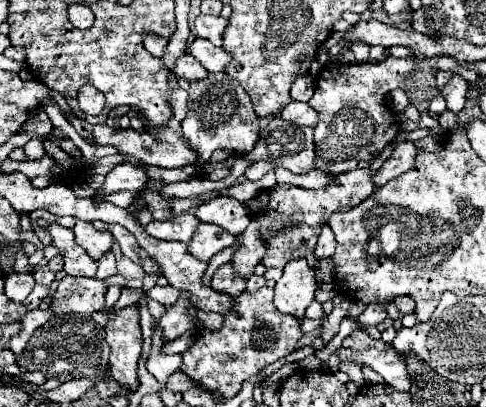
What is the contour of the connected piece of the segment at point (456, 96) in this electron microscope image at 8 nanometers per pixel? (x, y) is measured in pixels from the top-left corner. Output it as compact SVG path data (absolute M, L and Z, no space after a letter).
M454 73L452 79L440 89L440 95L446 99L448 111L454 111L454 113L464 109L466 93L468 93L468 83L458 73Z

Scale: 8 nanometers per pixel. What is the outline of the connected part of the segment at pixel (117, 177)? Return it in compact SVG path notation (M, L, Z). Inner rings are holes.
M120 163L108 175L100 189L100 195L108 195L114 191L138 191L148 181L146 165L142 163Z

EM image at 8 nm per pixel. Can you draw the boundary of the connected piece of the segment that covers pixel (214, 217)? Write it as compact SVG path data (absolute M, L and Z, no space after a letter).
M218 195L214 199L202 201L200 205L196 205L194 213L200 221L220 225L232 235L240 235L252 219L252 215L248 215L248 209L240 201L226 195Z

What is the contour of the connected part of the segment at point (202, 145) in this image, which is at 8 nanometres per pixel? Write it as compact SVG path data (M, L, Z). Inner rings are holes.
M208 73L202 81L190 83L190 109L186 119L182 121L184 139L198 151L200 159L194 163L194 169L200 171L210 155L218 149L234 151L234 153L250 153L258 141L258 115L252 109L248 93L242 85L226 73Z

